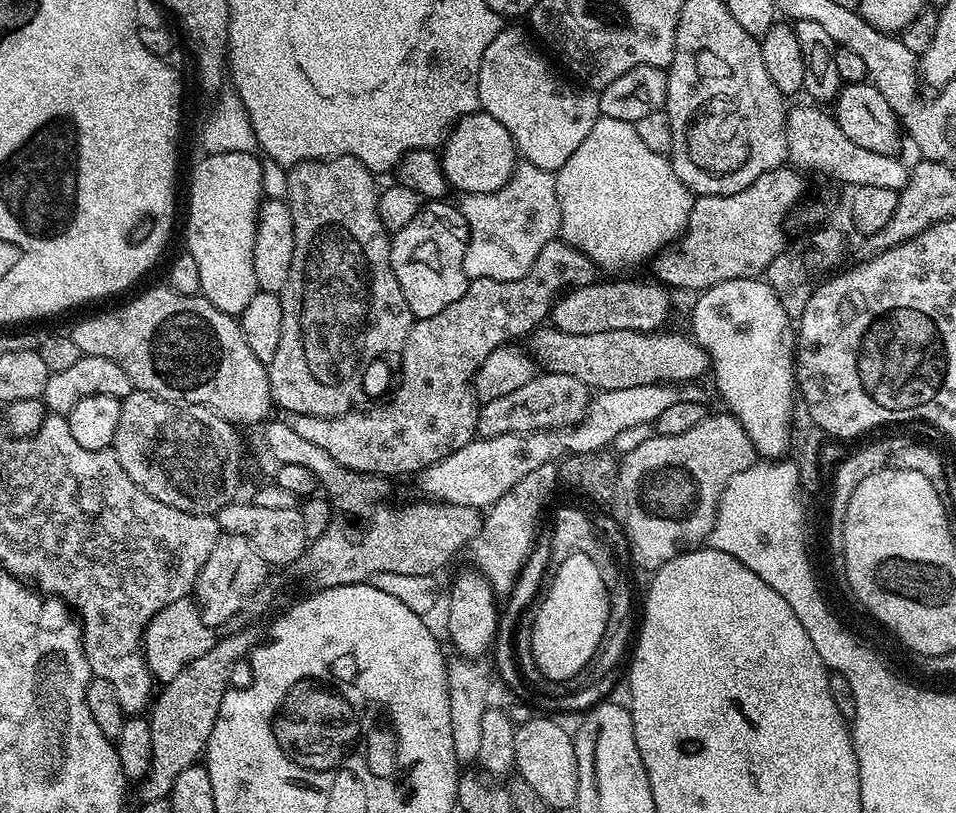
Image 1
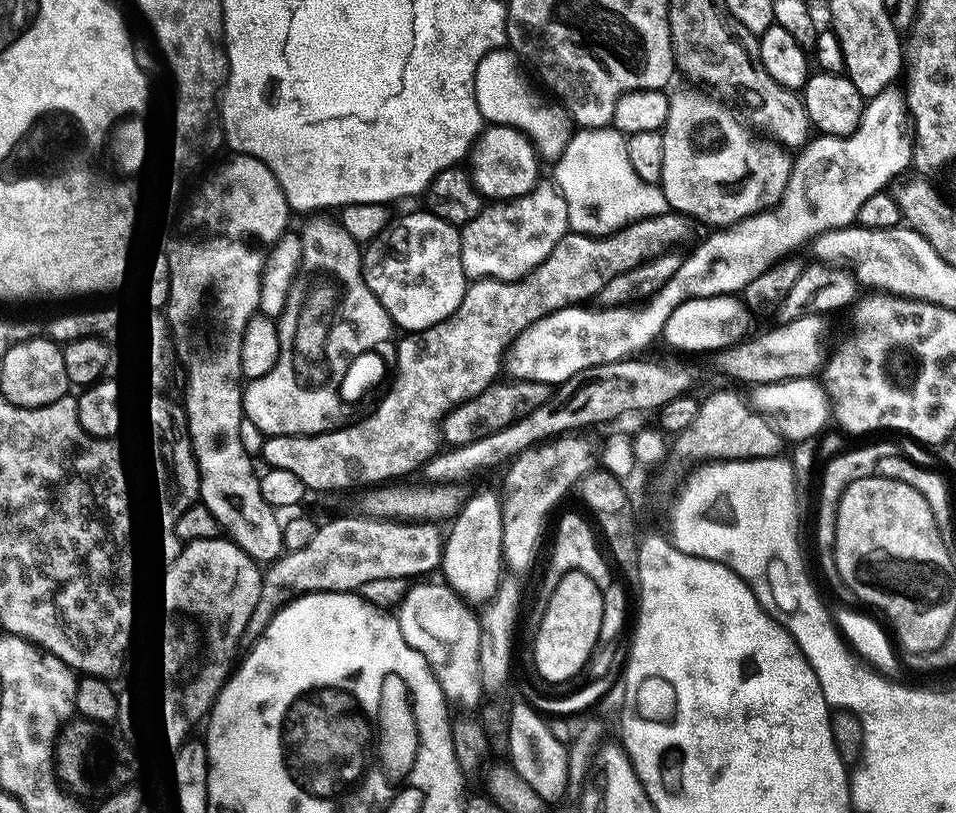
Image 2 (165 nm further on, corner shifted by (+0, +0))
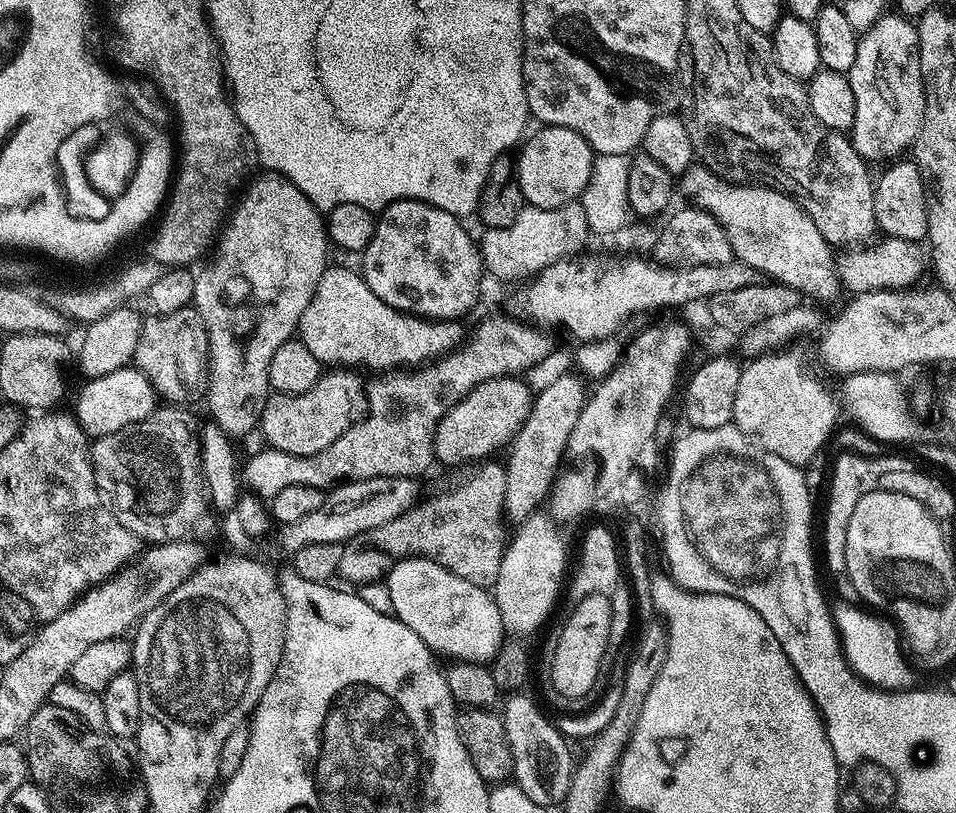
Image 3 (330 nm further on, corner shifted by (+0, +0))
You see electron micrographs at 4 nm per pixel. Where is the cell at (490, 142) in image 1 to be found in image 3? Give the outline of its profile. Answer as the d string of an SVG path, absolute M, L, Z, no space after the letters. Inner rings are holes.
M544 126L539 130L537 136L529 135L523 141L520 157L517 155L514 160L514 179L520 184L525 201L533 208L560 208L579 201L592 173L592 147L582 134L569 128Z

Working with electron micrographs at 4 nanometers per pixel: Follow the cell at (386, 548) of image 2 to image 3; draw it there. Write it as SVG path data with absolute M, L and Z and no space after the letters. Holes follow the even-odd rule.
M484 462L469 480L464 480L453 492L444 492L441 496L421 499L413 504L410 510L403 512L398 518L378 526L373 532L364 532L360 536L347 541L339 575L345 576L352 586L371 584L372 544L384 556L391 558L407 558L423 556L433 560L450 570L458 578L466 578L466 582L474 582L474 586L491 589L498 578L499 564L502 562L506 547L502 515L504 513L504 494L506 492L505 465Z

